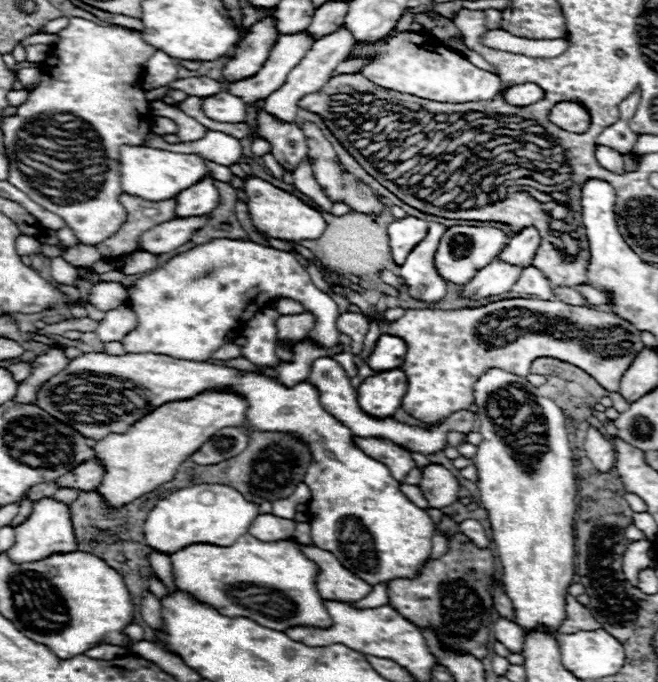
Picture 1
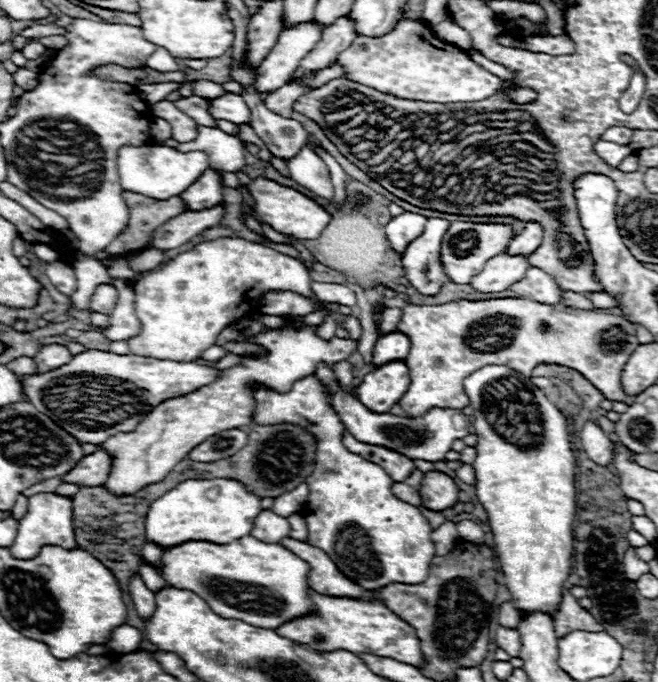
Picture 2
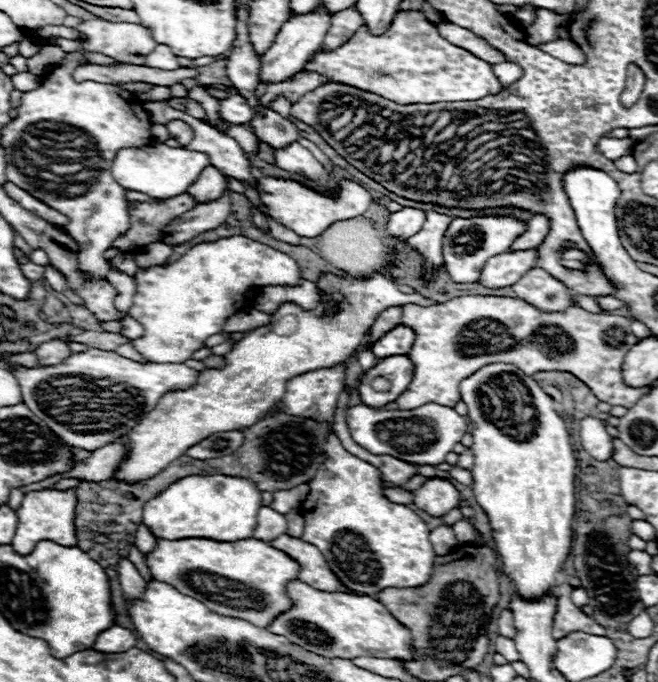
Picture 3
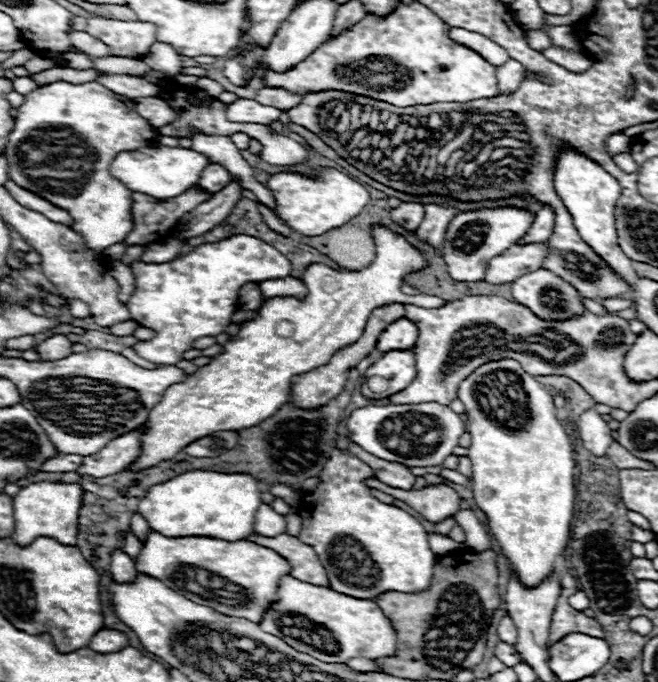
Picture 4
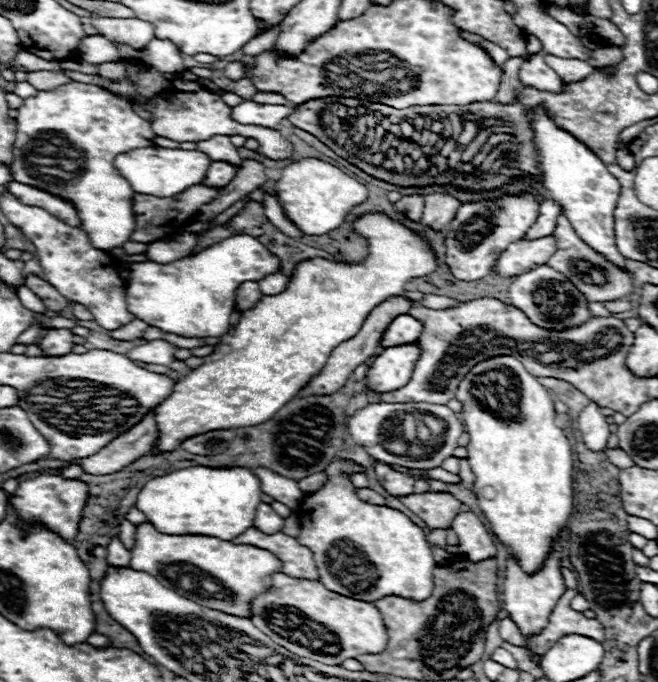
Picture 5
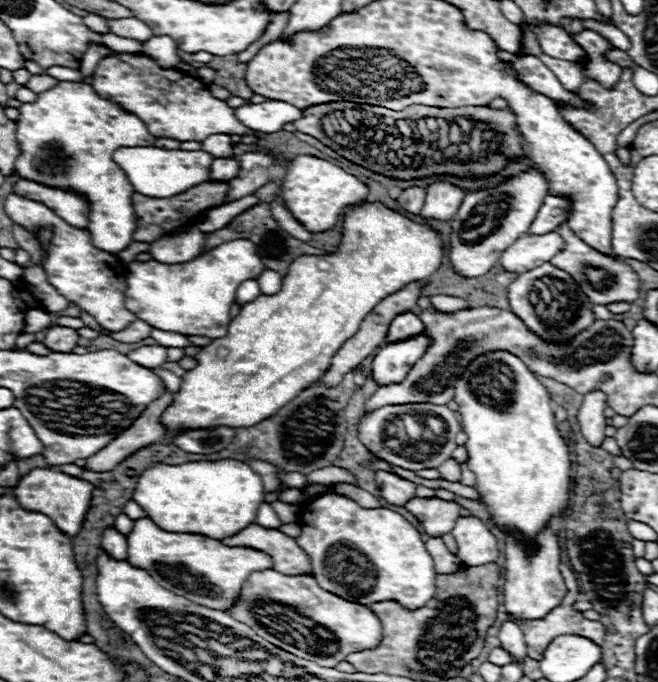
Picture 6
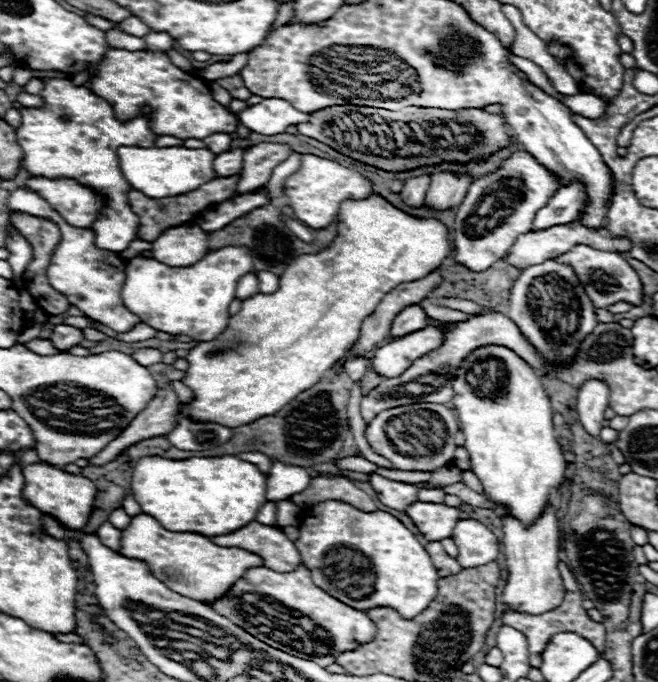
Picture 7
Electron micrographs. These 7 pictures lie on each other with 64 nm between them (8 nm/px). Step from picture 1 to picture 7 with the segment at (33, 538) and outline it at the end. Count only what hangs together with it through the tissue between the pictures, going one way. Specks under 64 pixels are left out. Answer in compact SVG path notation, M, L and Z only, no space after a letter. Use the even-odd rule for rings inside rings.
M36 462L36 464L24 466L22 474L26 478L24 498L32 506L36 506L44 514L54 516L60 524L64 524L66 528L72 528L72 530L80 530L80 528L84 528L84 524L88 524L88 516L92 514L92 504L96 500L96 486L92 484L92 480L64 472L46 462Z

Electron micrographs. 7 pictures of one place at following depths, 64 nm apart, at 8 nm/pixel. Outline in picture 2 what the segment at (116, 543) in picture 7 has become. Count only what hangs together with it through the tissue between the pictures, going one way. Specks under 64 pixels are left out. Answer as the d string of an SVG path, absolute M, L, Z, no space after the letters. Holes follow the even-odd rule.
M134 574L130 578L128 592L130 592L130 598L132 598L138 614L142 614L144 618L152 616L152 612L154 612L154 594L144 586L144 582L138 574Z

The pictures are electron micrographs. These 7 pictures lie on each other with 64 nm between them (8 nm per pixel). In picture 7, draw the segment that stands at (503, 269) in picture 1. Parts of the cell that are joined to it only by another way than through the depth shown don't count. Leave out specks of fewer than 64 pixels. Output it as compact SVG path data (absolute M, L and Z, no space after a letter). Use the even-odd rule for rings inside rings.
M562 224L562 226L552 226L552 228L546 228L546 230L540 230L540 232L528 232L524 236L520 236L516 240L516 244L510 248L510 252L504 256L506 262L514 264L516 268L524 270L532 264L540 264L544 260L550 260L550 258L556 258L568 250L572 250L576 244L584 244L584 246L590 246L594 250L602 250L602 252L626 252L630 246L630 238L614 238L608 230L592 230L592 228L586 228L582 224Z

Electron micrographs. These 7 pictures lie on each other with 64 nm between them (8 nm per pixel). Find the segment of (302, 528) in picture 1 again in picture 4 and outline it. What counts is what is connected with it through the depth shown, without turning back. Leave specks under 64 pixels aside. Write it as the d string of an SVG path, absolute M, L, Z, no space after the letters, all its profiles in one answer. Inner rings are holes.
M288 514L288 516L286 516L286 522L288 522L288 526L286 526L286 534L290 534L290 536L298 536L300 530L302 530L302 518L300 518L298 514Z

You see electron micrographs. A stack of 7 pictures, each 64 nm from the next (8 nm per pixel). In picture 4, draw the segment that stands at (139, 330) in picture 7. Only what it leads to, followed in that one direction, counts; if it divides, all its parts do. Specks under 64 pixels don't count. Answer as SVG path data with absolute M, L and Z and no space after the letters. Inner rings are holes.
M128 320L128 322L122 322L122 324L114 324L114 326L110 326L110 328L108 328L108 332L110 332L110 334L114 334L114 336L132 336L132 334L134 334L134 330L136 330L138 326L140 326L138 322Z

